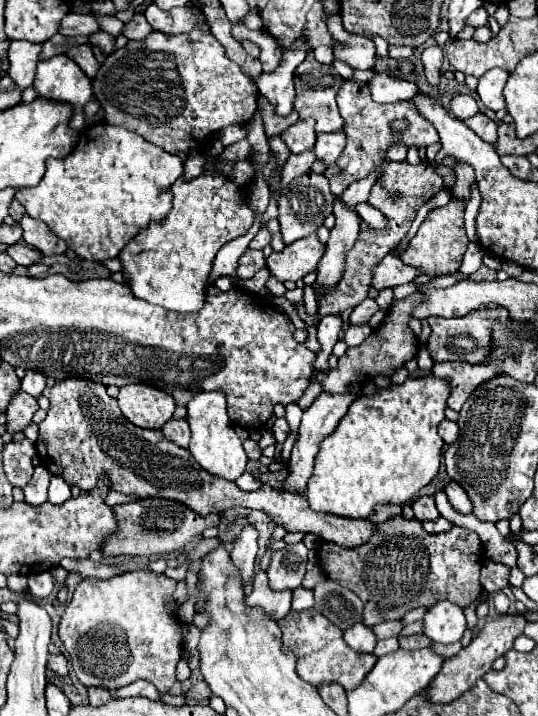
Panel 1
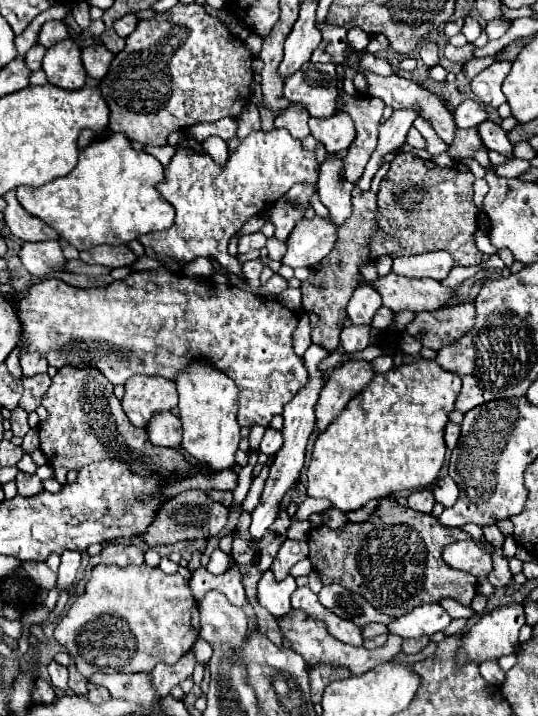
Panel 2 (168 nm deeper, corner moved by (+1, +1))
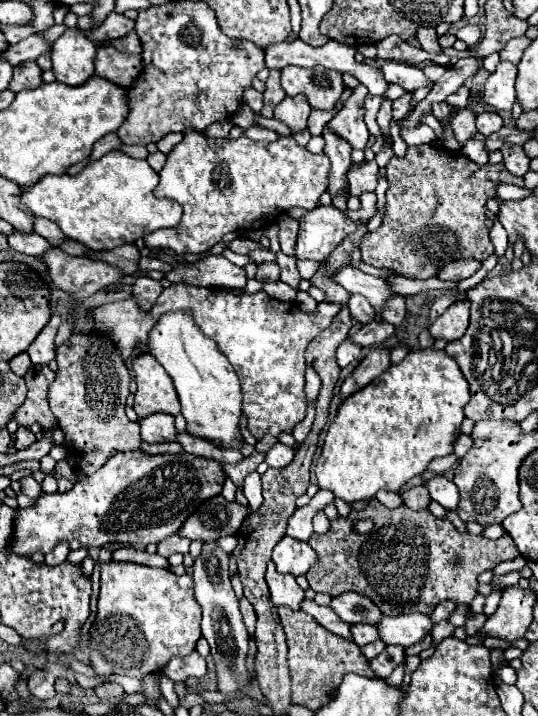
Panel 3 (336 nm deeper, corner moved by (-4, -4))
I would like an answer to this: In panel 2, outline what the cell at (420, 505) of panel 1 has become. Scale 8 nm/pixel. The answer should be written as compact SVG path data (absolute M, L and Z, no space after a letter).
M429 488L411 492L407 500L409 500L409 508L413 508L413 510L417 510L417 512L425 512L425 514L429 514L429 512L433 510L433 504L435 504L433 492L431 492Z

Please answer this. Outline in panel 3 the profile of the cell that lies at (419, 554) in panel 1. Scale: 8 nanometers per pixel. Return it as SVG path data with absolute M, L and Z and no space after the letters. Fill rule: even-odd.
M372 499L364 511L352 511L348 519L334 519L328 533L314 533L308 543L318 553L316 563L306 573L316 593L336 597L346 591L356 591L372 599L384 615L430 615L446 599L470 605L478 595L476 577L520 555L508 533L496 541L482 535L458 533L448 519L436 519L428 509L388 509L378 499ZM360 519L372 519L374 529L364 535L358 533L354 523Z

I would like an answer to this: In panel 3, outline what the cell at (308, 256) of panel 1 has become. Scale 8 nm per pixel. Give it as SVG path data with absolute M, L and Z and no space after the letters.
M334 205L316 207L300 217L300 233L296 241L296 259L324 261L336 245L354 233L356 223Z

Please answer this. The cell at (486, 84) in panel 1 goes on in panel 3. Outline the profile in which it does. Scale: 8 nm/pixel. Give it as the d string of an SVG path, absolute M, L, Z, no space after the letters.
M500 63L484 83L482 101L494 107L496 111L510 111L512 105L516 103L514 79L516 79L516 65Z

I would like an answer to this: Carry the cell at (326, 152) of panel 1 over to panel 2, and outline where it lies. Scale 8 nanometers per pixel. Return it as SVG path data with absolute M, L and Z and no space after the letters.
M345 112L335 114L331 118L311 118L309 128L311 128L311 134L321 144L325 144L327 152L339 152L349 148L357 136L355 124L351 116Z

